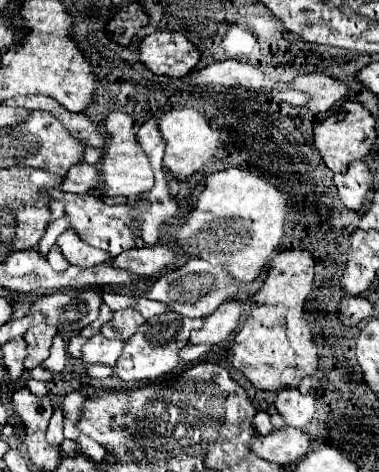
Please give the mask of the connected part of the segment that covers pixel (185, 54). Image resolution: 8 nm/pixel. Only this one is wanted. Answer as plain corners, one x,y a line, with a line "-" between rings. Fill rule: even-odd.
157,31
137,43
139,61
155,75
185,77
201,59
199,49
183,33

